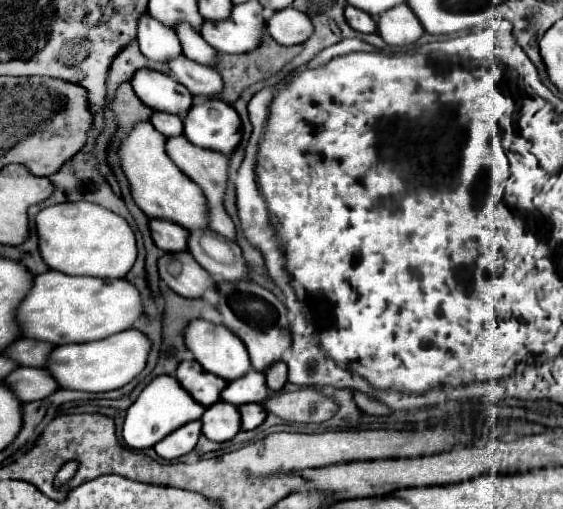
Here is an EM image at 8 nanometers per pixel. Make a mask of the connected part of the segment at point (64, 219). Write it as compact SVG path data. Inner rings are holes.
M79 201L45 207L35 217L35 229L39 235L39 253L45 265L67 275L121 279L137 259L135 235L129 223L95 203Z

